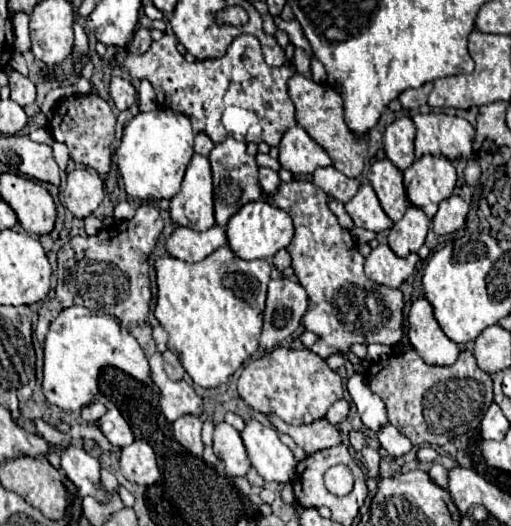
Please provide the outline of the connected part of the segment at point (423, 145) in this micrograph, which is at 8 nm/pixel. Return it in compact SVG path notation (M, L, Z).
M427 113L427 115L415 115L415 155L417 159L423 155L435 155L435 157L447 157L451 161L465 159L465 155L473 155L473 135L475 129L469 121L461 117L451 117L445 113Z

